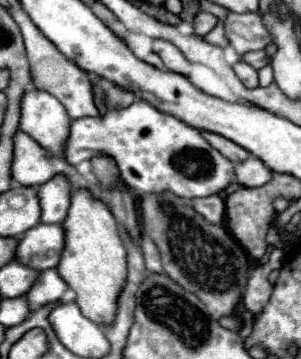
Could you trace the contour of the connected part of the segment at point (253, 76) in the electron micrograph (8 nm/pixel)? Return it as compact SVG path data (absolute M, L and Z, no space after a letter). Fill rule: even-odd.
M238 62L238 64L234 64L232 68L234 68L236 76L240 78L240 82L242 82L246 88L256 88L256 86L258 86L258 74L256 74L256 70L254 70L250 64Z

